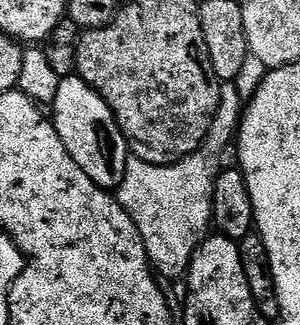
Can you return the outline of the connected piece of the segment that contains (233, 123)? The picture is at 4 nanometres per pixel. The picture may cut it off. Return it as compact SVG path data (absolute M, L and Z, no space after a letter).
M221 83L218 88L216 112L212 115L212 125L208 128L208 139L201 144L199 152L192 153L177 164L151 164L135 158L129 159L126 174L118 189L118 199L120 205L126 210L126 214L130 214L130 218L142 238L148 262L152 265L155 275L165 281L167 281L166 279L176 280L179 276L181 279L187 273L194 250L201 240L209 235L212 224L212 187L217 174L222 170L222 163L220 164L220 160L216 156L222 155L227 148L229 151L230 141L237 131L241 115L242 98L238 94L235 83Z

